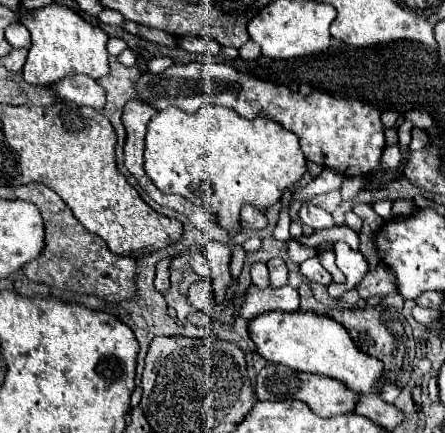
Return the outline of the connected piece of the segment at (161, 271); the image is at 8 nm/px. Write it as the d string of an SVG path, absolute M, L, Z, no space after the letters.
M164 259L164 261L160 261L158 265L156 265L156 279L154 279L154 287L162 293L162 291L166 291L168 289L168 285L170 285L170 281L168 281L168 267L170 267L170 261L172 259Z

